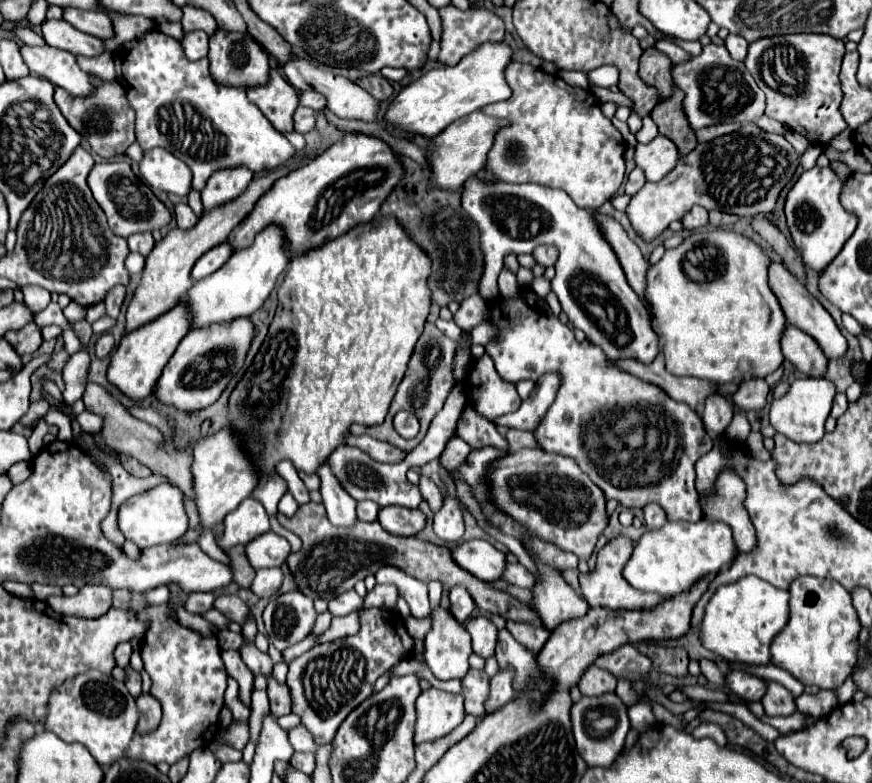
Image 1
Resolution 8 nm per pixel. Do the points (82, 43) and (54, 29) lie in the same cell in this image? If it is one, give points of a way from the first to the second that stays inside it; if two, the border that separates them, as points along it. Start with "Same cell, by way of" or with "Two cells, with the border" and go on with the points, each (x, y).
Same cell, by way of (70, 34)

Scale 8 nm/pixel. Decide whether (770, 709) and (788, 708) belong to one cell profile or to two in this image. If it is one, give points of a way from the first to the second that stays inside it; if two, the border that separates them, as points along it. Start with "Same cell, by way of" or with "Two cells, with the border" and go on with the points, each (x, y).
Same cell, by way of (779, 709)

